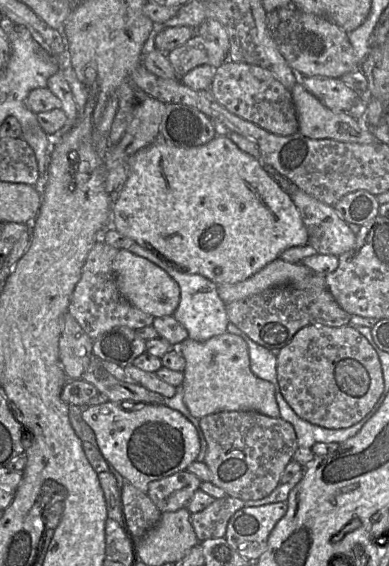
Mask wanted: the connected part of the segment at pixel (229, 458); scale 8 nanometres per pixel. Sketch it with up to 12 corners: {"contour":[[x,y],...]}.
{"contour":[[256,411],[200,418],[210,482],[258,500],[299,447]]}

